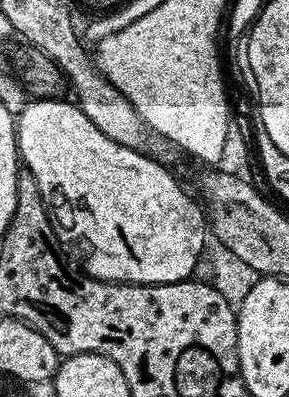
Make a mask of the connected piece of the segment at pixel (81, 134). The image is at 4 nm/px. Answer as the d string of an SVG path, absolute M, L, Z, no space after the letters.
M61 97L36 98L27 101L16 116L21 165L32 172L40 188L59 242L71 242L90 254L88 273L102 282L159 286L187 281L198 266L198 257L200 260L204 254L208 218L203 207L182 191L181 184L165 170L163 163L132 148L124 148L124 144L116 144L116 140L108 140L78 105L62 101Z

